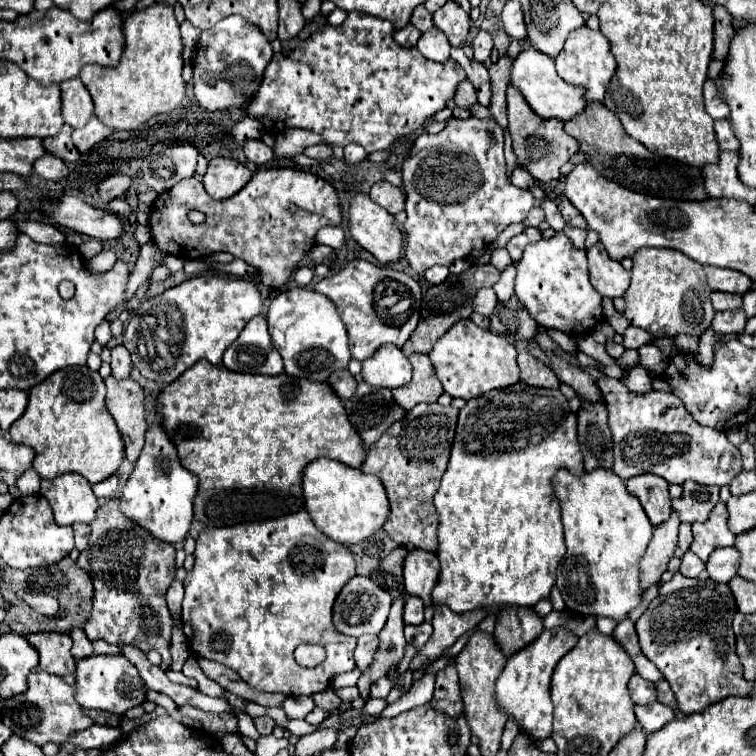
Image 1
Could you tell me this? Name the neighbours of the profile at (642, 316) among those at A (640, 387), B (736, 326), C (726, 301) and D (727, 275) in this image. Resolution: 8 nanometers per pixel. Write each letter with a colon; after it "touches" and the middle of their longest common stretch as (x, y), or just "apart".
A: apart
B: touches (712, 318)
C: touches (711, 301)
D: touches (706, 278)

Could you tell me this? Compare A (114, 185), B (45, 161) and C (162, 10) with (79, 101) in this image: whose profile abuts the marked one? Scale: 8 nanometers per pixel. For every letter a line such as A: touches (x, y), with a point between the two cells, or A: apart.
A: apart
B: apart
C: touches (88, 93)

